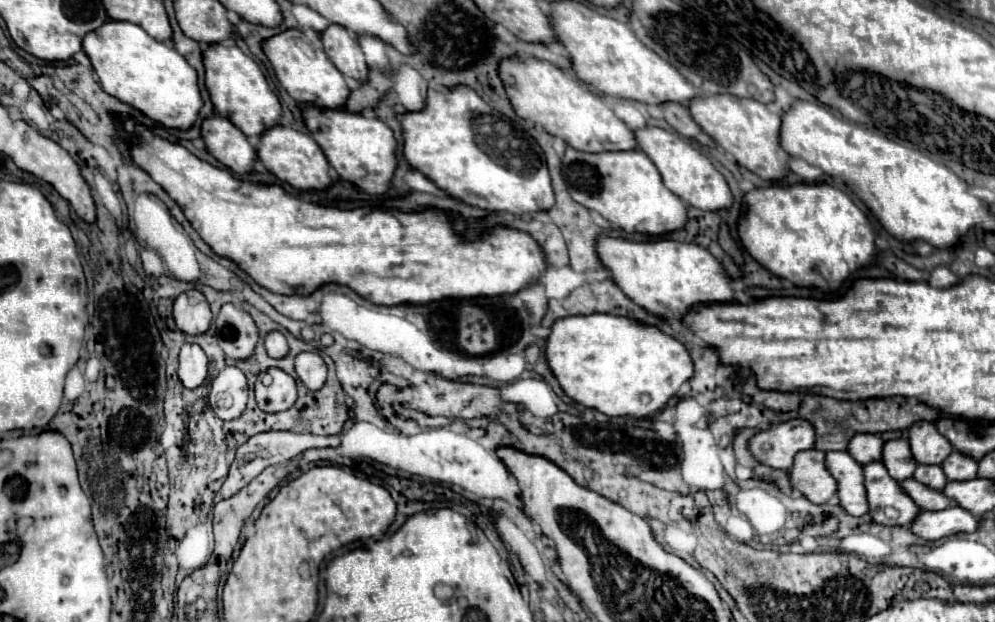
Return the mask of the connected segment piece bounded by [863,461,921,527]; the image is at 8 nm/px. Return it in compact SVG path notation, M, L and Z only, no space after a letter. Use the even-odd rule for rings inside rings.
M883 461L867 463L863 469L871 519L881 525L911 525L913 519L921 513L921 507L903 491L901 483L887 473ZM889 507L899 513L897 519L887 517L885 511Z

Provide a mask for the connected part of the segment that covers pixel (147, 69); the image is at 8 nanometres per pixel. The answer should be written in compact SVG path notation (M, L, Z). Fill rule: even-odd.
M107 21L83 37L83 51L99 77L99 85L119 101L139 109L153 121L173 129L189 129L201 103L195 69L167 41L157 41L139 25Z

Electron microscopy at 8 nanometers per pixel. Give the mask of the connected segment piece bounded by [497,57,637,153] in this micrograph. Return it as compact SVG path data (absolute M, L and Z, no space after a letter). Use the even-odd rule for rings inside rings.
M505 57L497 69L503 87L507 91L513 111L521 119L539 123L547 133L561 137L569 147L577 151L601 153L601 151L629 151L637 147L633 131L607 107L597 95L577 83L575 77L565 75L549 61Z

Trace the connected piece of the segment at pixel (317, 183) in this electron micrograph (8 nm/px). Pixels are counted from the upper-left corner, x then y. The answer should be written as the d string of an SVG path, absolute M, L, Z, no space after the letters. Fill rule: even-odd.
M279 123L261 133L257 145L257 157L267 171L271 171L277 179L293 185L295 189L327 189L333 181L329 163L325 161L325 155L313 141L313 137Z

